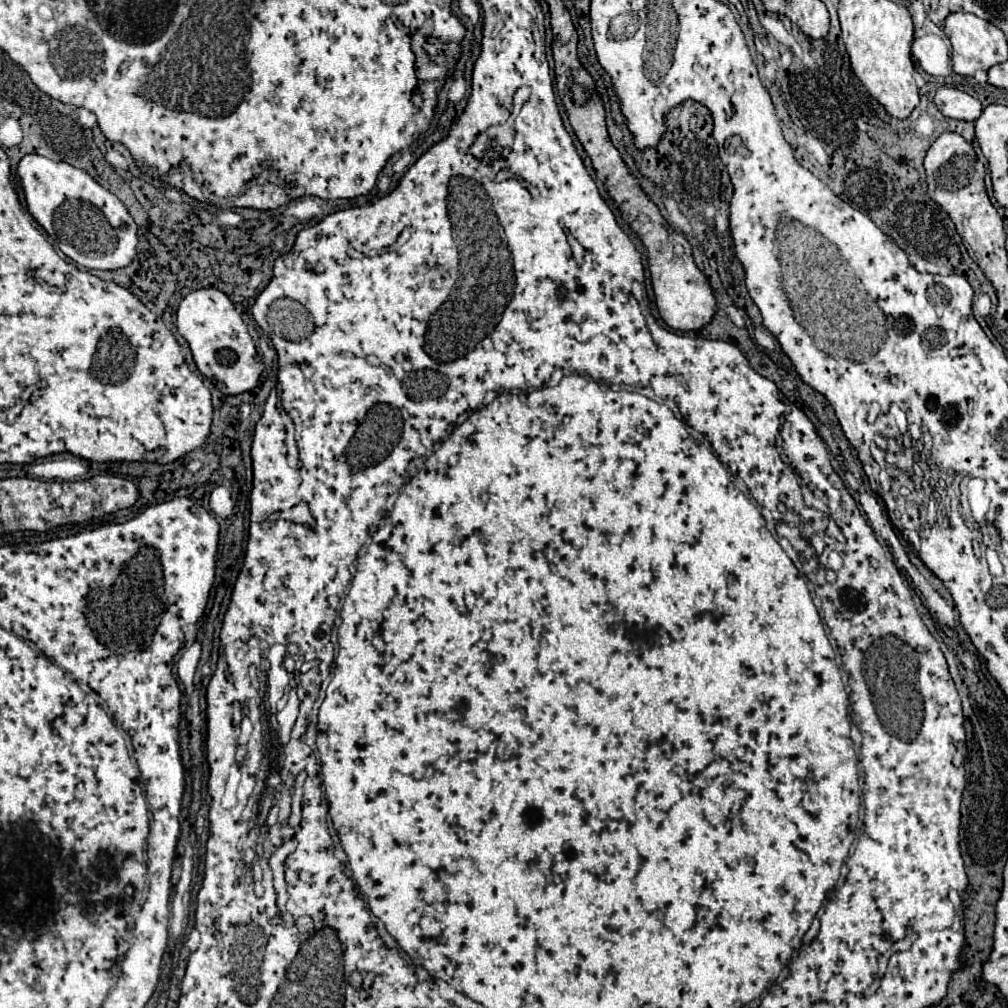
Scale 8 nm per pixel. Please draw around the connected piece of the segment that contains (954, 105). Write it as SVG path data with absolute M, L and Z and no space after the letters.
M942 86L934 96L934 104L944 116L956 120L978 120L984 110L976 98L952 86Z

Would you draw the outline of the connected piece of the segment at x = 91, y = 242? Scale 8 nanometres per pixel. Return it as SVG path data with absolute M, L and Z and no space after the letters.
M38 154L24 156L16 172L30 214L78 266L88 270L118 270L134 260L138 242L138 226L134 218L126 206L88 172L74 168L68 162L54 162Z

